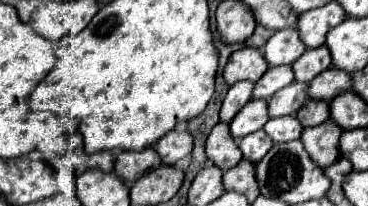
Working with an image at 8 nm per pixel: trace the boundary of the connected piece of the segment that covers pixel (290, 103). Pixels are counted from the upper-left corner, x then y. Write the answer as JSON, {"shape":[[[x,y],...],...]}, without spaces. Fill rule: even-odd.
{"shape":[[[293,81],[291,85],[287,85],[285,89],[277,91],[273,97],[269,97],[267,101],[267,111],[269,117],[283,117],[283,115],[295,115],[301,105],[305,105],[307,95],[305,95],[305,83],[297,83]]]}

